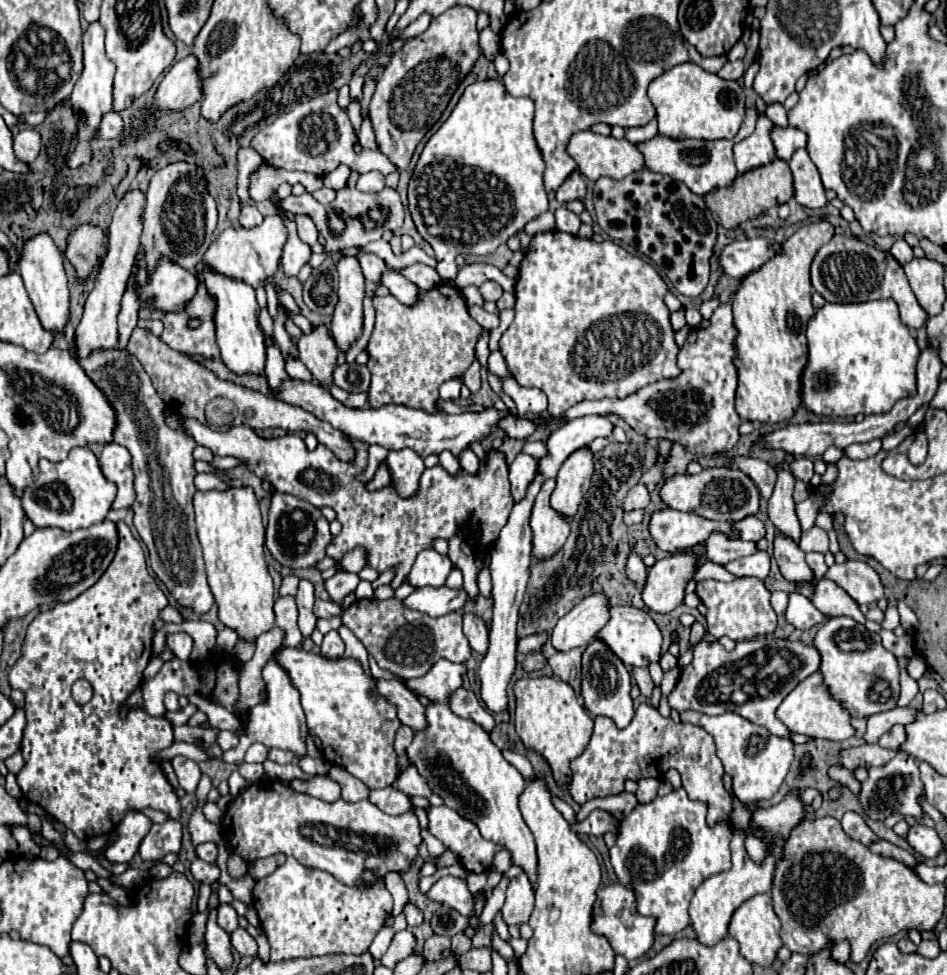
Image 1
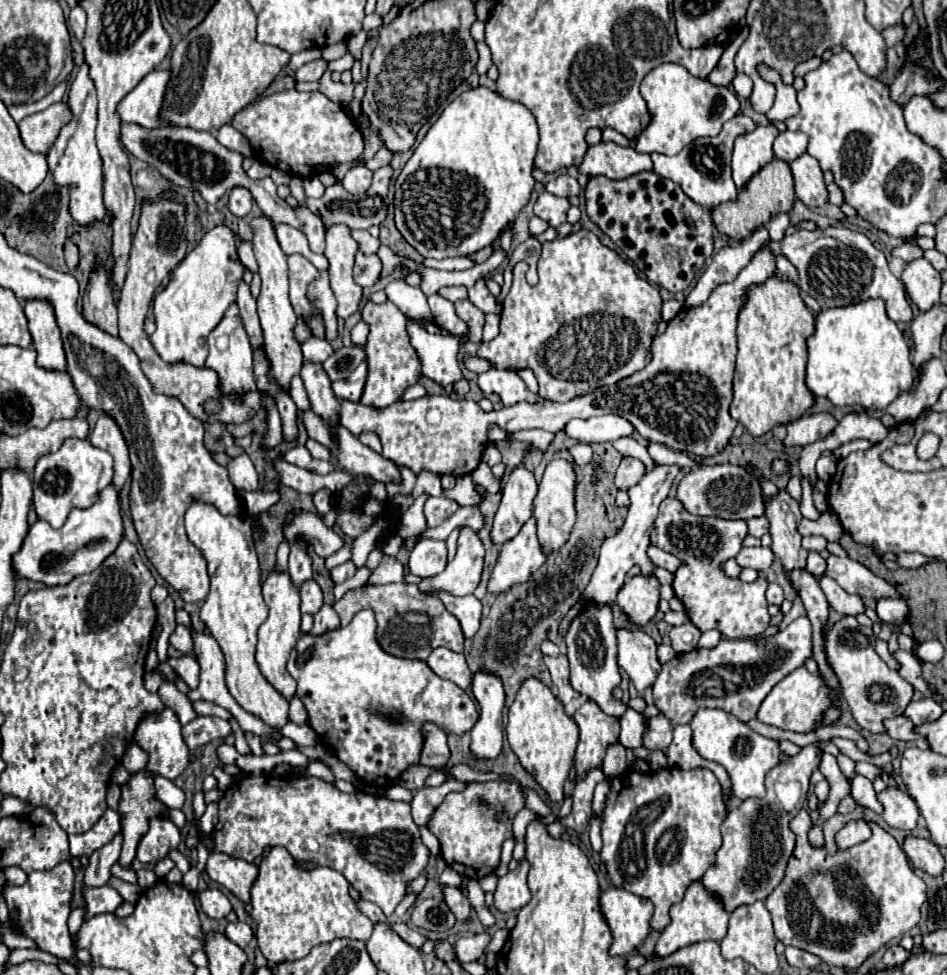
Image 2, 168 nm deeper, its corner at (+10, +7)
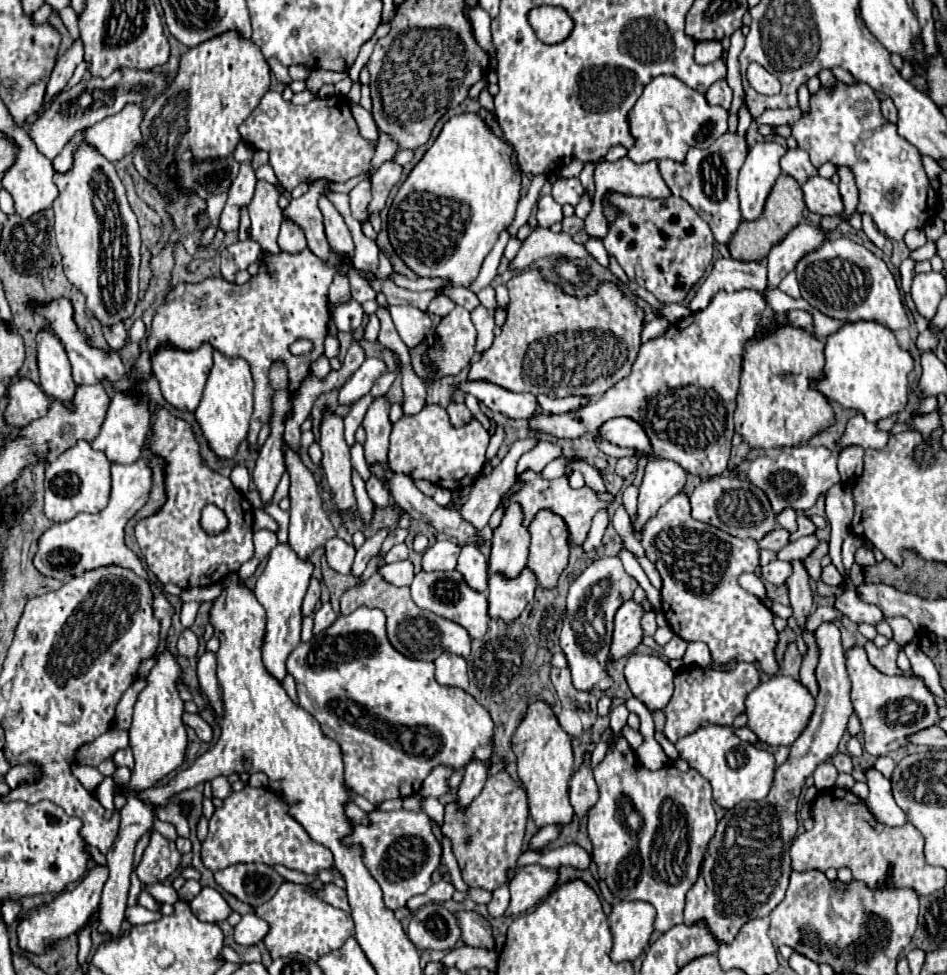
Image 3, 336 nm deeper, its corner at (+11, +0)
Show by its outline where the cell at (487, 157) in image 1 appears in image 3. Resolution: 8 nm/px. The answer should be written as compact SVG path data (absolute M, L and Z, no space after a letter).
M476 113L452 117L440 131L434 145L426 151L422 161L412 169L408 179L398 189L392 209L388 213L388 239L398 257L418 277L440 277L446 281L440 293L430 301L428 311L444 317L452 311L454 301L444 295L444 287L470 287L480 271L484 257L492 251L500 231L514 221L520 199L520 171L516 155L506 141L498 139Z

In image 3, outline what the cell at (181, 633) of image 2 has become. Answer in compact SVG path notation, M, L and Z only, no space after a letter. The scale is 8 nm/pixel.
M184 629L184 633L178 639L176 649L184 657L196 657L196 653L198 653L198 637L190 629Z

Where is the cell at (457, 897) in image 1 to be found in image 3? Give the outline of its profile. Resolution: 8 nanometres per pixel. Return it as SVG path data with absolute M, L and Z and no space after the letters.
M462 911L458 915L458 923L462 929L462 941L470 947L484 947L484 949L494 949L494 935L488 919L484 919L478 913L472 911Z

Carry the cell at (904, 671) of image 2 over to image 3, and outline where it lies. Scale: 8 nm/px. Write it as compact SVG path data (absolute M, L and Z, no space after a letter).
M868 641L868 643L864 645L864 651L866 651L870 663L872 663L878 671L882 671L882 673L886 673L886 675L904 675L904 673L898 669L898 665L896 665L896 657L898 657L900 649L902 649L902 647L900 647L896 641L890 641L886 647L876 647L872 641Z

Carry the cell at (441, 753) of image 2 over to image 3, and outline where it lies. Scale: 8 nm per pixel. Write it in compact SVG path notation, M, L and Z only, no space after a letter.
M436 767L436 771L432 771L424 783L422 783L422 795L424 797L436 797L440 799L442 795L450 793L450 787L448 787L448 779L454 771L450 767Z

